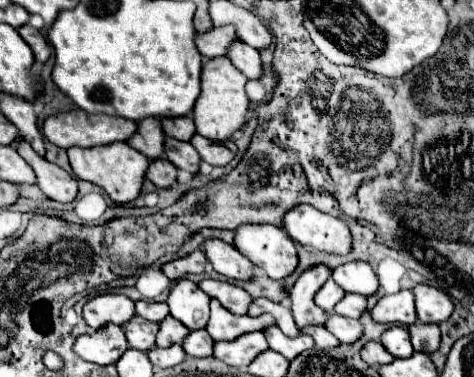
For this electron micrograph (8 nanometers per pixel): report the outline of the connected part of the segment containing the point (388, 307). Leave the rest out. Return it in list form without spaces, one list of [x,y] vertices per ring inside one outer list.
[[[398,291],[394,295],[382,297],[372,309],[372,319],[390,325],[412,325],[418,319],[414,307],[414,293]]]

